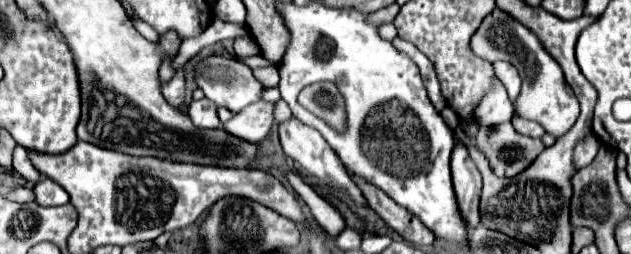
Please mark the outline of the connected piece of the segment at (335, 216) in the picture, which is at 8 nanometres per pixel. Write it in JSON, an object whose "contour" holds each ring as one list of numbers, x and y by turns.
{"contour":[[287,170,285,178,293,186,293,190,303,198,303,202,309,206,313,220,319,224,319,228,323,228,323,232,329,238,337,238,337,232,341,232,341,228,347,226,341,212,331,202,327,202,323,196,319,196,313,186,303,182,295,170]]}

